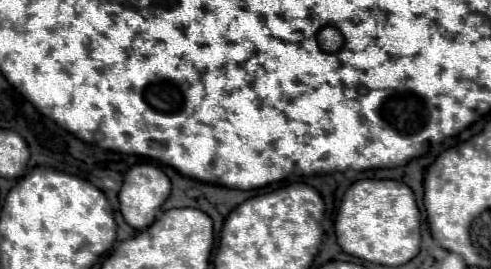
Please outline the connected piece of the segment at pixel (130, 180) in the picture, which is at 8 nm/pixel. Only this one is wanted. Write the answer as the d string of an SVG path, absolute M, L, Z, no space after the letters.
M138 163L124 175L124 185L118 193L124 221L134 229L148 227L162 203L170 195L170 179L154 165Z

